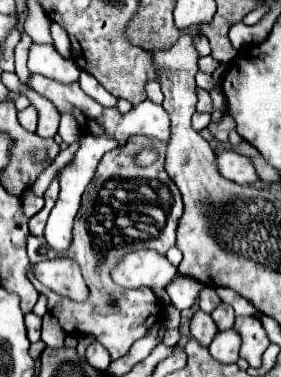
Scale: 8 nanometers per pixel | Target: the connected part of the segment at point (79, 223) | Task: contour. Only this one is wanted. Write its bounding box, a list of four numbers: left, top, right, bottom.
[31,137,183,359]

